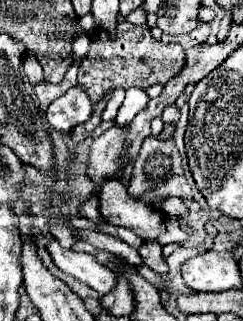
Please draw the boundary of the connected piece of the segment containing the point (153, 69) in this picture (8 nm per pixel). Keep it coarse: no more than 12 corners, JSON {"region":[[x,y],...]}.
{"region":[[131,22],[91,32],[77,86],[91,102],[115,88],[165,84],[185,66]]}

